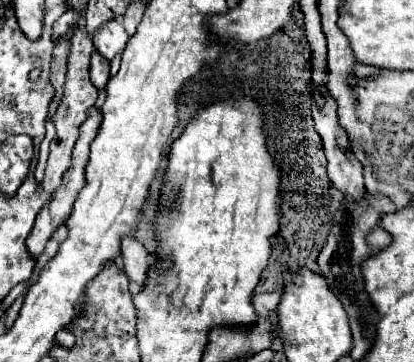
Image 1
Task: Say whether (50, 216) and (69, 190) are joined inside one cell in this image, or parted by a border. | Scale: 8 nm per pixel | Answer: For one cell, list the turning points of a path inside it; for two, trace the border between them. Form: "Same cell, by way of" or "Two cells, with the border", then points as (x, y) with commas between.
Same cell, by way of (63, 204)

